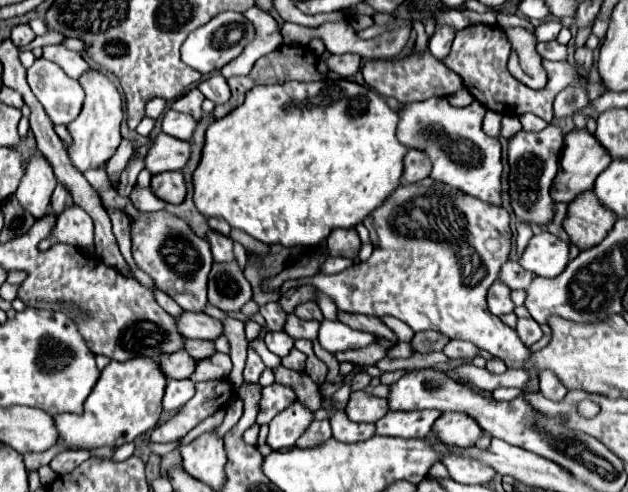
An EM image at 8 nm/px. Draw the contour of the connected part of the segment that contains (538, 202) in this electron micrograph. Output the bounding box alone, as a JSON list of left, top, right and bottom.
[508,124,564,226]

